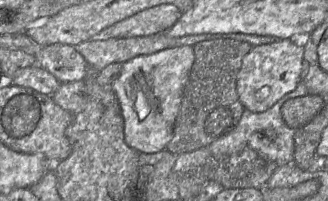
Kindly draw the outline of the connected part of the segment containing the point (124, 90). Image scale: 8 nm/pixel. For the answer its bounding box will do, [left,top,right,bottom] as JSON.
[112,45,195,153]

